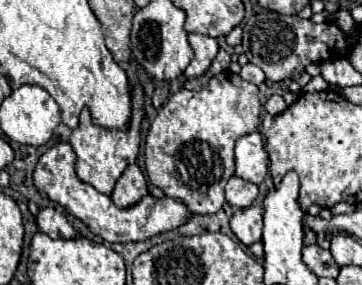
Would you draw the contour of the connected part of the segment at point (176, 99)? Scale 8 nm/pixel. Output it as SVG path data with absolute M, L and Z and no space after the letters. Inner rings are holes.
M220 72L202 90L178 90L168 98L162 110L156 114L146 136L146 172L154 186L166 196L184 202L192 214L216 214L224 204L224 186L234 174L234 142L250 132L258 130L262 104L258 98L258 86L242 80L238 74Z

